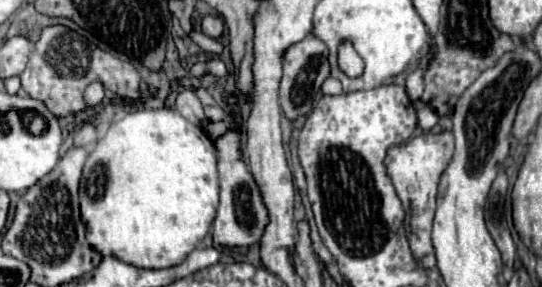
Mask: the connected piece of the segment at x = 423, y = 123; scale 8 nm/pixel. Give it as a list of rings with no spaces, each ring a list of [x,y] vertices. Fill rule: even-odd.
[[[426,105],[424,109],[418,111],[418,127],[420,129],[430,131],[436,123],[438,123],[438,115],[436,115],[436,111],[430,105]]]

